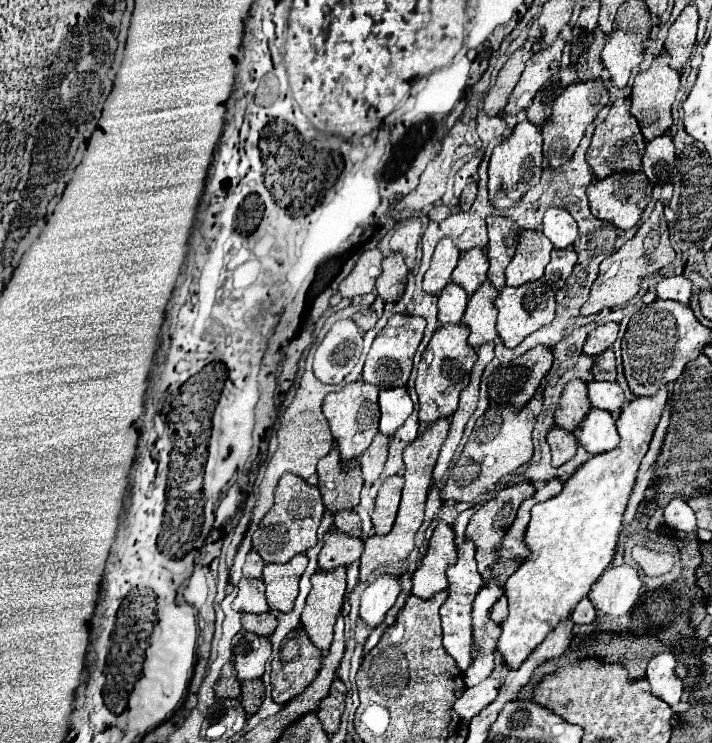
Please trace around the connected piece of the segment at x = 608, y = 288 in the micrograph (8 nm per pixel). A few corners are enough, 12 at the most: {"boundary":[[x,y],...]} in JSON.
{"boundary":[[657,200],[651,216],[601,262],[583,314],[629,302],[675,250]]}

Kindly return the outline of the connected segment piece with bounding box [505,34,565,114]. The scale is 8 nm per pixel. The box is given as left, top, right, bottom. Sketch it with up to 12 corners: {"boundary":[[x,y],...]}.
{"boundary":[[565,40],[533,54],[505,114],[527,110],[537,90],[559,70]]}

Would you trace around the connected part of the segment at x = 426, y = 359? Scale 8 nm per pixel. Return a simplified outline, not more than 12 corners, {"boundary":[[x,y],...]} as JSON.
{"boundary":[[463,324],[425,348],[415,390],[419,422],[457,410],[477,352]]}

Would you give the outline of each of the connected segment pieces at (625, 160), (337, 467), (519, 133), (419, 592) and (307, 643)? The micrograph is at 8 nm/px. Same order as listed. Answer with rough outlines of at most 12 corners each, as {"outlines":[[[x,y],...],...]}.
{"outlines":[[[627,100],[593,132],[597,178],[639,172],[645,140]],[[333,448],[317,464],[329,512],[351,510],[363,488],[357,460]],[[519,122],[489,160],[489,198],[509,208],[541,178],[541,128]],[[439,522],[413,574],[413,594],[431,598],[447,588],[455,532]],[[303,628],[271,662],[273,700],[301,694],[321,668]]]}

